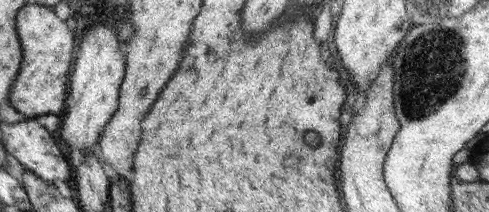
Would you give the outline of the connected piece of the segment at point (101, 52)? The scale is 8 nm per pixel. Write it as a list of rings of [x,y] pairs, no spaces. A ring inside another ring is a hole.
[[[96,24],[83,34],[79,42],[77,58],[73,62],[68,82],[65,108],[60,118],[61,124],[56,133],[66,153],[73,147],[81,153],[83,149],[93,150],[95,142],[99,142],[103,129],[117,110],[118,94],[126,73],[126,57],[119,49],[122,38],[123,34],[115,33],[110,24]]]

